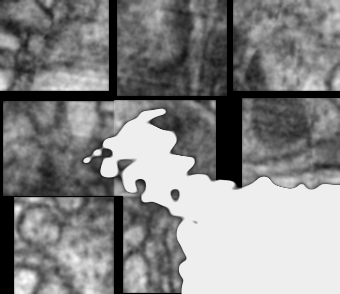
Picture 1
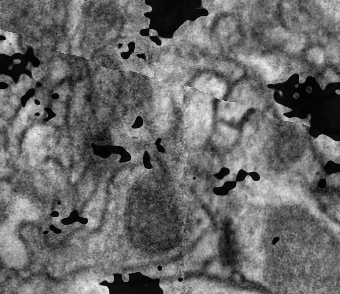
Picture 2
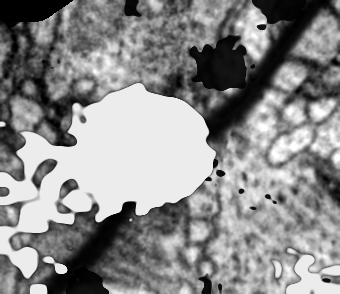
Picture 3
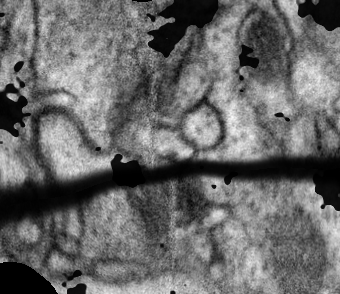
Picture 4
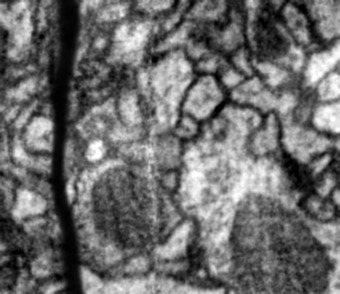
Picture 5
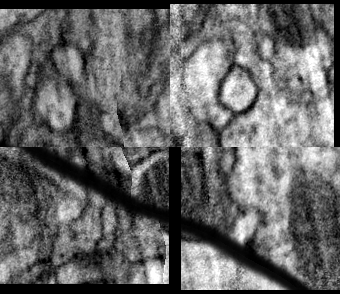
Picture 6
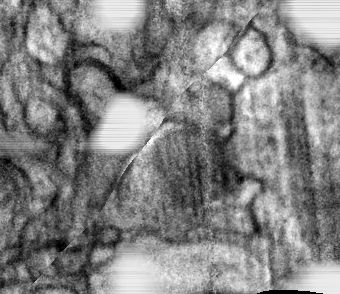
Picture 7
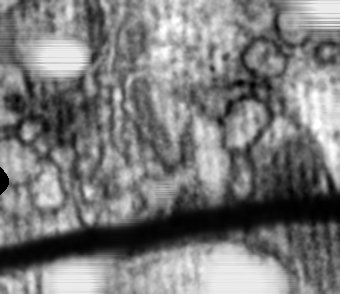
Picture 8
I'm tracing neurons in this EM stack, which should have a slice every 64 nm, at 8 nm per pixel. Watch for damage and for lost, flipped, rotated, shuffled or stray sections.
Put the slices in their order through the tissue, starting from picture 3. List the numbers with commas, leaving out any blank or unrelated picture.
3, 4, 7, 6, 5, 2, 1, 8

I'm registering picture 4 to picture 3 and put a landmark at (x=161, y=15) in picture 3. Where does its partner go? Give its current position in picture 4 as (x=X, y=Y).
(x=136, y=24)

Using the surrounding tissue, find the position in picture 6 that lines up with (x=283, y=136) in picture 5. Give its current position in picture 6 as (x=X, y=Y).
(x=315, y=125)

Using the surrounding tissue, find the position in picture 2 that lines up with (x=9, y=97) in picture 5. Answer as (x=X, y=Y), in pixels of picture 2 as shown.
(x=4, y=102)

